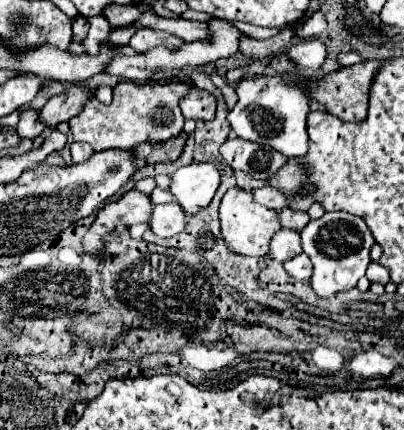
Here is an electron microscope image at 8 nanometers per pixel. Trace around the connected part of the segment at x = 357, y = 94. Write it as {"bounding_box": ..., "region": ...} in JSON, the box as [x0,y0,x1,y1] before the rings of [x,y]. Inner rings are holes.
{"bounding_box":[311,60,381,122],"region":[[[381,60],[341,68],[337,74],[329,74],[319,80],[311,92],[315,92],[315,100],[325,104],[331,114],[341,120],[359,122],[367,116],[369,92],[379,68]]]}

